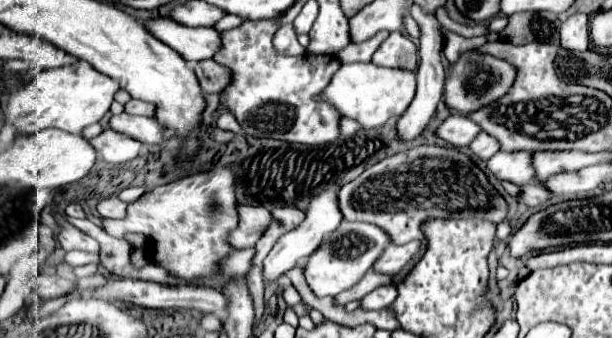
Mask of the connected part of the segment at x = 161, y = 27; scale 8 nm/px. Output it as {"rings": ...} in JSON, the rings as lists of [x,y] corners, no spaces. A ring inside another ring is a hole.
{"rings":[[[157,18],[147,22],[147,30],[161,42],[179,52],[187,62],[213,58],[221,50],[221,32],[215,28],[189,28],[171,18]]]}

